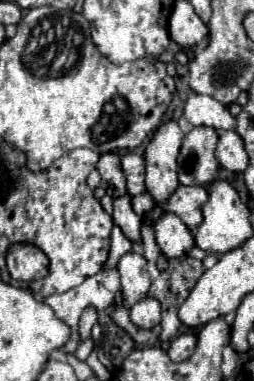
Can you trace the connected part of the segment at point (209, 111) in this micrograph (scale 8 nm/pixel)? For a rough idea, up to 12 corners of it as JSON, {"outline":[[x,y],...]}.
{"outline":[[189,94],[183,116],[191,126],[233,128],[227,106]]}

